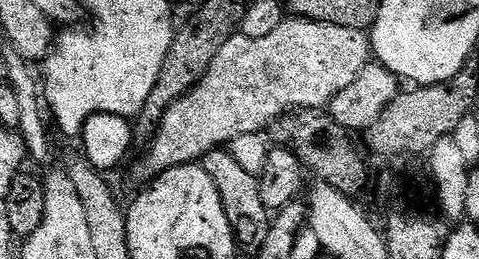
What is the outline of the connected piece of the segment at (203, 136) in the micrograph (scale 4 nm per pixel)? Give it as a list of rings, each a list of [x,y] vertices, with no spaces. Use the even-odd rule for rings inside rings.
[[[287,17],[273,33],[266,37],[245,37],[236,33],[221,45],[217,57],[201,77],[201,81],[185,97],[173,101],[159,122],[159,128],[149,140],[147,152],[131,167],[131,175],[139,185],[150,184],[155,176],[174,167],[186,167],[202,160],[211,151],[230,145],[245,133],[254,135],[266,132],[277,119],[297,111],[313,111],[326,108],[352,81],[357,81],[357,73],[372,62],[373,52],[367,31],[349,29],[345,25],[319,23],[316,19]]]

